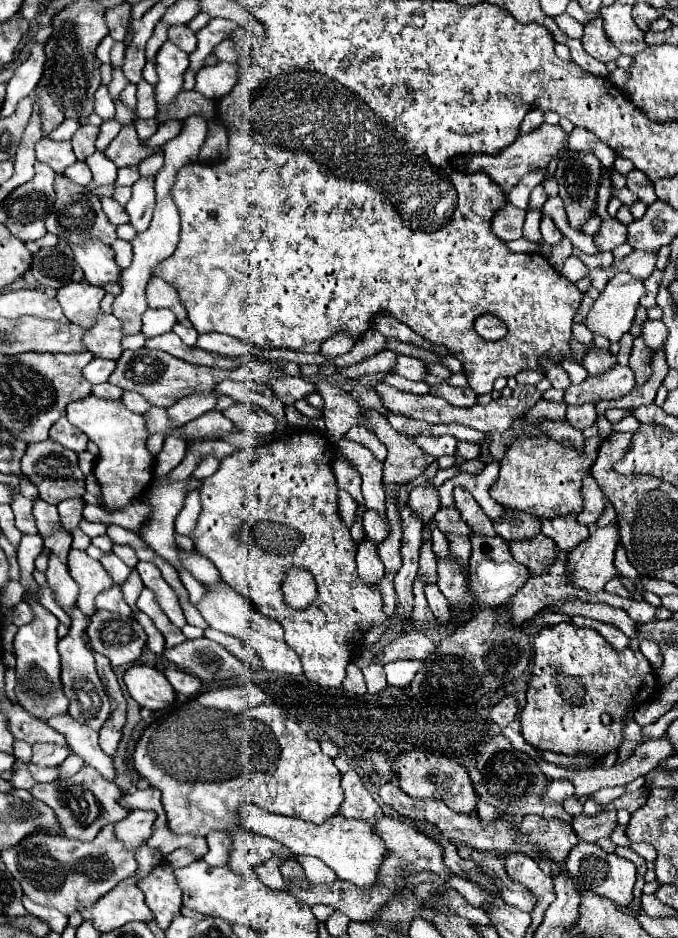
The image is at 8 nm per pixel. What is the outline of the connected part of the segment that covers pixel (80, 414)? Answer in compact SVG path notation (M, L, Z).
M85 396L67 406L67 420L83 430L91 442L99 446L99 456L95 464L95 478L101 486L101 500L103 506L113 510L123 510L133 500L141 498L145 488L151 484L151 468L153 456L147 450L147 426L141 414L127 410L121 400L103 400L97 396Z

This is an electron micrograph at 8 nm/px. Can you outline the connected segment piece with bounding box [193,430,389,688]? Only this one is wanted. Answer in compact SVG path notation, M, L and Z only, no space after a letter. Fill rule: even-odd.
M299 430L299 432L291 432L291 434L285 434L281 436L279 440L275 442L269 442L265 446L257 446L257 448L245 448L245 450L239 450L235 452L233 456L227 456L221 460L221 468L203 480L203 510L201 510L201 516L197 520L197 526L193 530L193 542L195 542L195 548L201 556L205 556L207 560L211 560L215 564L215 568L221 572L221 580L231 586L233 590L237 590L239 594L243 594L245 598L249 598L253 602L253 606L265 614L265 616L271 616L271 618L277 618L285 630L285 642L299 654L301 658L301 664L303 664L303 672L305 676L319 684L319 686L325 686L325 688L339 688L345 680L345 666L353 660L357 648L361 646L363 642L363 636L365 632L369 632L371 628L375 626L381 626L385 622L389 622L389 616L383 612L383 598L381 598L381 592L377 588L377 584L365 584L359 574L357 574L357 564L355 564L355 554L357 554L357 542L351 538L349 534L349 528L347 524L341 520L339 512L337 512L337 482L335 482L335 476L333 476L333 470L331 470L331 460L335 456L335 446L331 444L331 440L323 438L321 434L317 432L309 432L309 430ZM289 566L299 566L299 568L305 568L309 572L313 572L315 576L315 582L317 582L317 592L319 592L319 598L311 602L309 608L305 610L291 610L285 606L281 594L279 594L279 588L281 588L281 582L285 578L285 570Z

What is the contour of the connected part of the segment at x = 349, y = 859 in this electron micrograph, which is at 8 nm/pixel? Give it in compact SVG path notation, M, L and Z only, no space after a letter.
M245 802L239 806L239 818L243 828L253 830L255 834L267 836L271 840L277 840L279 844L289 848L291 854L309 854L321 858L337 874L337 878L353 882L361 888L375 884L381 858L387 854L383 840L377 834L373 834L371 824L367 824L365 820L347 820L341 814L335 814L323 824L311 824L299 818L271 814L261 810L259 806L253 806L251 802Z

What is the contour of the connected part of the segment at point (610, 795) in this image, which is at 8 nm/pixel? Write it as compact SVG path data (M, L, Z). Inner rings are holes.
M617 786L617 788L603 788L603 790L599 790L599 792L593 794L593 800L595 800L595 802L601 802L601 804L609 804L609 802L613 802L615 798L619 798L623 792L625 792L623 786Z

